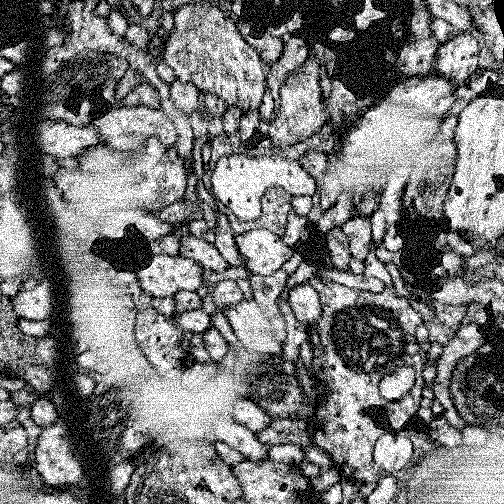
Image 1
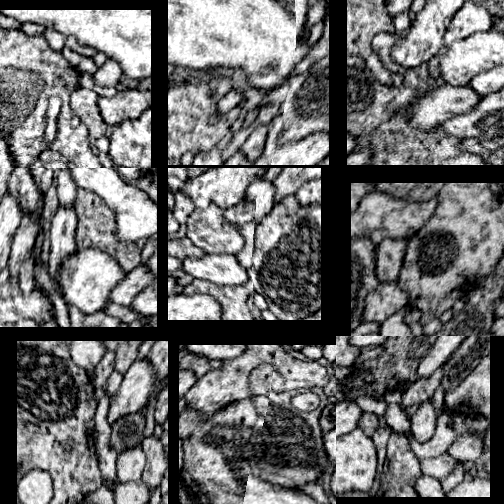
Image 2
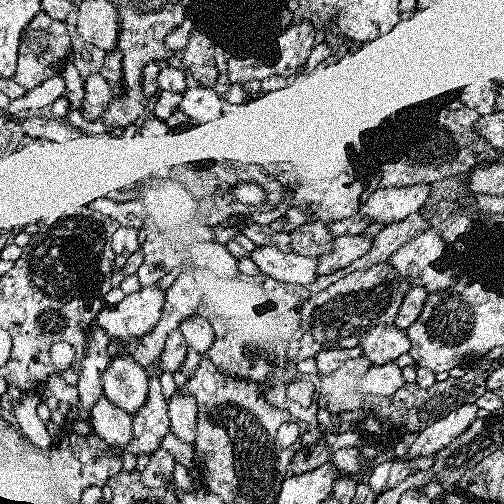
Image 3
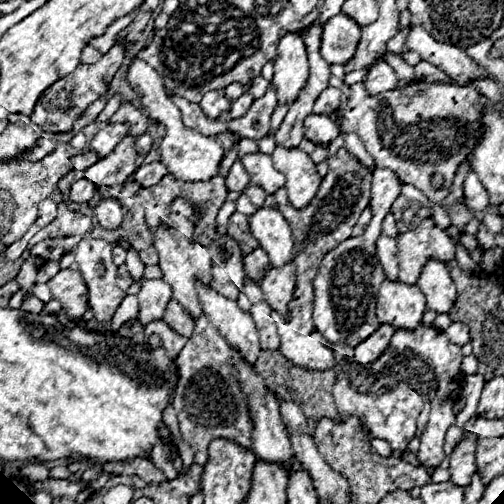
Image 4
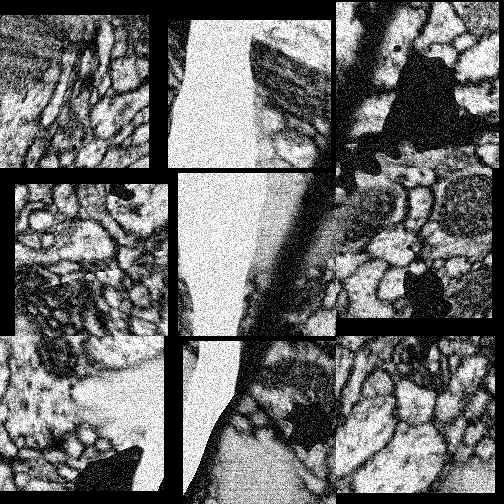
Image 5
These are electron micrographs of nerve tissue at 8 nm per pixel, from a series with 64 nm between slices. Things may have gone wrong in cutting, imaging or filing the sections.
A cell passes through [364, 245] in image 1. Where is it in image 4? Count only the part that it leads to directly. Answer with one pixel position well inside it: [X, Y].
[103, 143]

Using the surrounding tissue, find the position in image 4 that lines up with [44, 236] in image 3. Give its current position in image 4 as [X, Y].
[175, 24]

